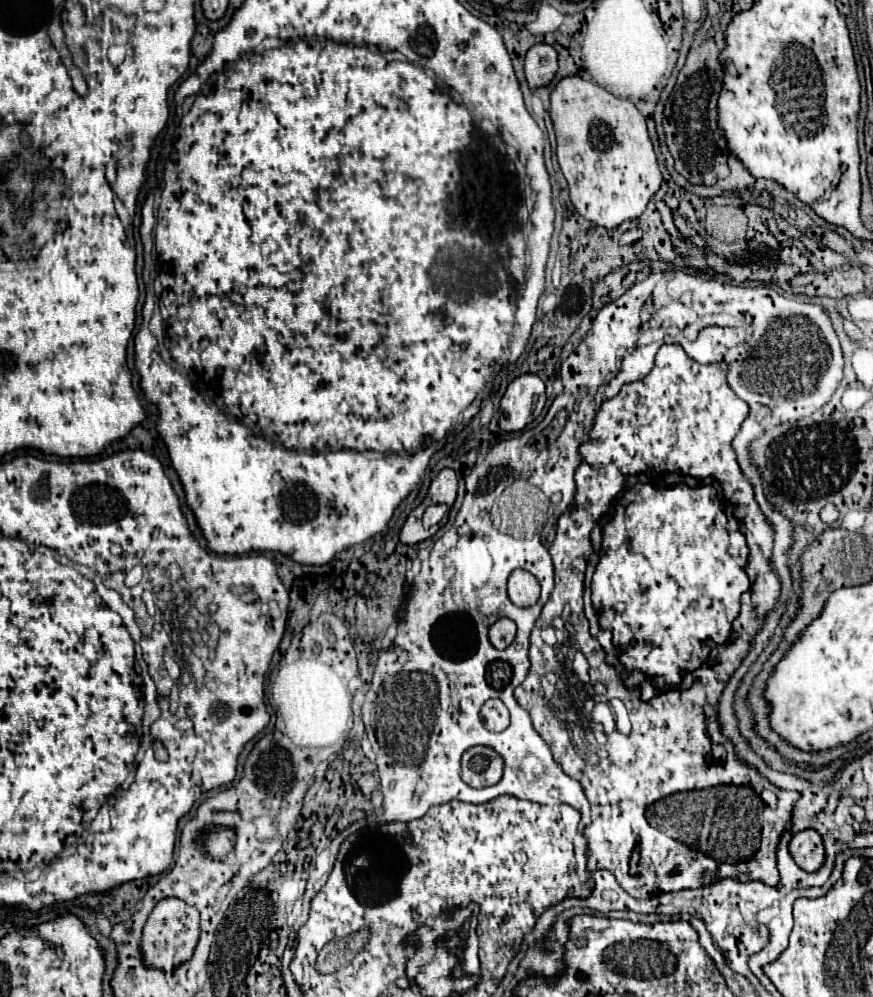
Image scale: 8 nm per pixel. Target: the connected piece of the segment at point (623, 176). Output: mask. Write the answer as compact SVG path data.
M579 75L563 77L553 89L551 89L551 119L557 135L557 159L559 167L569 183L571 201L577 207L577 211L593 221L599 227L613 229L621 225L623 221L637 219L653 193L661 187L663 177L657 167L657 157L653 151L653 145L647 135L647 123L645 117L637 111L637 107L627 99L617 99L611 93L607 93L603 87L599 87L593 81L585 81Z

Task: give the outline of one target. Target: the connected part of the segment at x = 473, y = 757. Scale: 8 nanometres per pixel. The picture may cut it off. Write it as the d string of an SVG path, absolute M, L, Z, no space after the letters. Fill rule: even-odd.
M471 747L461 759L463 781L471 787L489 787L503 777L503 759L491 747Z

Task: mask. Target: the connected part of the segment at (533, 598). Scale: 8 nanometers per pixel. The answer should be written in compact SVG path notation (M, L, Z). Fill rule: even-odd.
M517 569L507 581L507 595L517 607L531 607L539 599L539 583L529 571Z

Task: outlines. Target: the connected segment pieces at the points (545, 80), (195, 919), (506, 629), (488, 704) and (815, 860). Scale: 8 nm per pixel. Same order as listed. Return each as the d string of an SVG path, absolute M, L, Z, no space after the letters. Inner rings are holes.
M539 43L527 51L525 77L527 77L527 83L531 89L549 85L555 71L557 71L557 51L551 45Z
M167 897L155 905L155 909L151 911L145 923L143 941L141 941L143 959L149 967L171 971L193 955L197 941L199 941L199 911L181 899Z
M501 617L489 627L489 641L493 643L495 649L505 649L505 647L509 647L513 643L515 631L517 631L515 623L511 619L507 619L507 617Z
M489 699L481 707L481 719L489 731L503 731L509 725L509 711L501 699Z
M803 829L791 837L789 853L801 869L813 873L823 865L825 859L823 839L815 829Z

